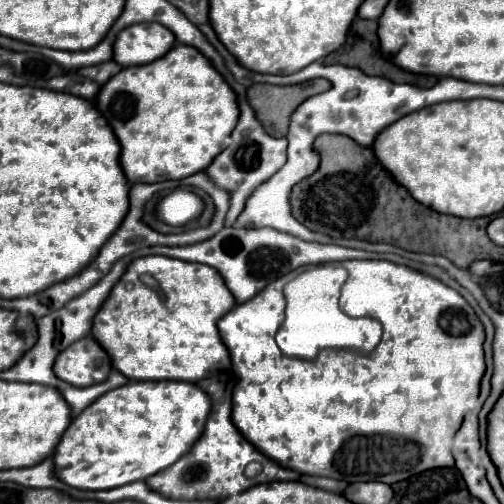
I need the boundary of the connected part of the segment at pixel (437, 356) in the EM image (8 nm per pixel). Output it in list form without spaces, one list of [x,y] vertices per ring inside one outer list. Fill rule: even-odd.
[[[343,261],[339,265],[349,271],[349,277],[343,267],[335,265],[315,265],[291,281],[289,275],[283,275],[219,319],[221,339],[239,377],[233,391],[231,421],[257,451],[281,467],[305,475],[393,485],[421,471],[453,465],[453,435],[477,399],[479,381],[485,373],[481,321],[455,289],[409,267],[391,261]],[[281,291],[287,299],[287,311],[279,309]],[[275,323],[283,323],[277,337]]]

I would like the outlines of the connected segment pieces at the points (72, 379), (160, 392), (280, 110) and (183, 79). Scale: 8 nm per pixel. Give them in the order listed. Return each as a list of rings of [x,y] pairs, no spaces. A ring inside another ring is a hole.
[[[85,337],[59,353],[53,371],[61,381],[73,387],[89,387],[107,379],[111,359],[93,337]]]
[[[129,381],[123,387],[103,393],[85,411],[73,417],[71,427],[59,439],[53,453],[53,473],[59,481],[75,489],[113,489],[163,471],[185,455],[203,433],[211,399],[205,391],[185,381]]]
[[[313,79],[299,85],[275,87],[275,85],[251,85],[247,89],[247,101],[261,121],[263,129],[271,137],[285,137],[289,129],[289,115],[293,109],[311,95],[323,93],[331,87],[327,79]]]
[[[175,45],[167,55],[153,63],[121,69],[101,87],[95,103],[121,143],[119,163],[131,185],[183,179],[203,171],[207,163],[223,151],[223,145],[227,143],[225,139],[231,135],[239,119],[231,87],[221,79],[215,67],[199,51],[195,51],[195,47],[187,45]]]

